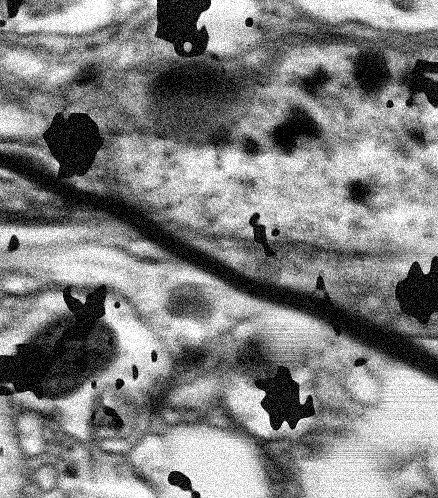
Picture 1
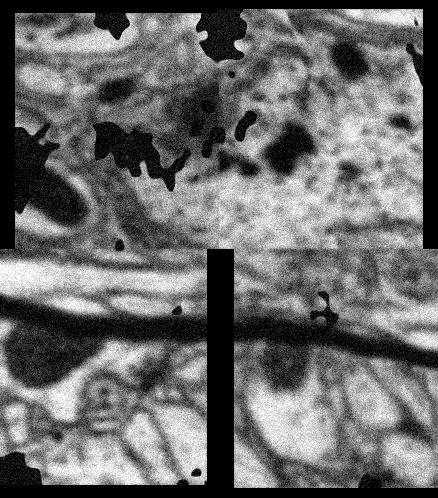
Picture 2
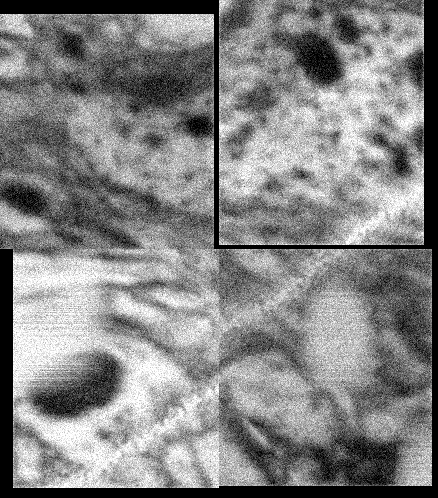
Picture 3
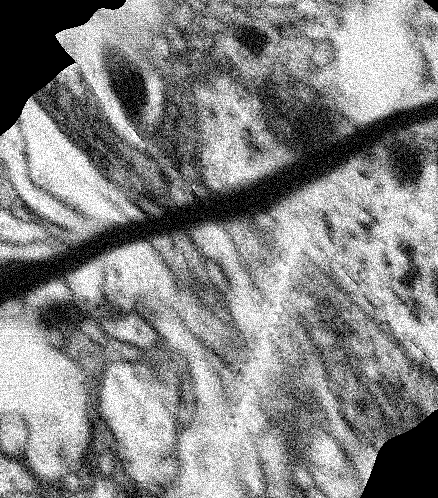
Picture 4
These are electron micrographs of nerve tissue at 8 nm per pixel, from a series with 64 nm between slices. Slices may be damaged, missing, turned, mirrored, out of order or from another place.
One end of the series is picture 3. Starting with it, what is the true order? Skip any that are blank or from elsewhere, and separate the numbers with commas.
3, 4, 2, 1

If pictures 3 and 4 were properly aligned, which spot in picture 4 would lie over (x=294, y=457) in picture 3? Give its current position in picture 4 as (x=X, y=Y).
(x=112, y=480)

